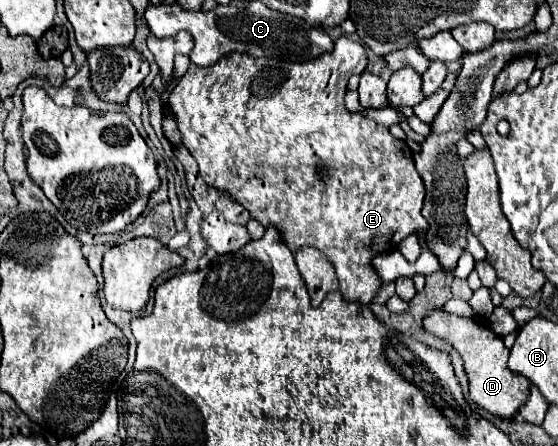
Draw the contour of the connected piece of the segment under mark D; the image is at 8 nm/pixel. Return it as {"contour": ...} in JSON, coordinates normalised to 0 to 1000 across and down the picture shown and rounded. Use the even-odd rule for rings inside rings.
{"contour":[[[783,691],[769,709],[762,709],[758,735],[808,767],[812,780],[823,785],[833,812],[833,830],[844,852],[844,897],[851,906],[858,906],[862,915],[869,915],[873,924],[894,937],[919,937],[930,924],[930,915],[948,897],[948,883],[952,883],[948,852],[941,852],[937,843],[919,843],[919,834],[912,834],[909,825],[912,785],[905,780],[901,758],[880,740],[873,717],[812,709]]]}

